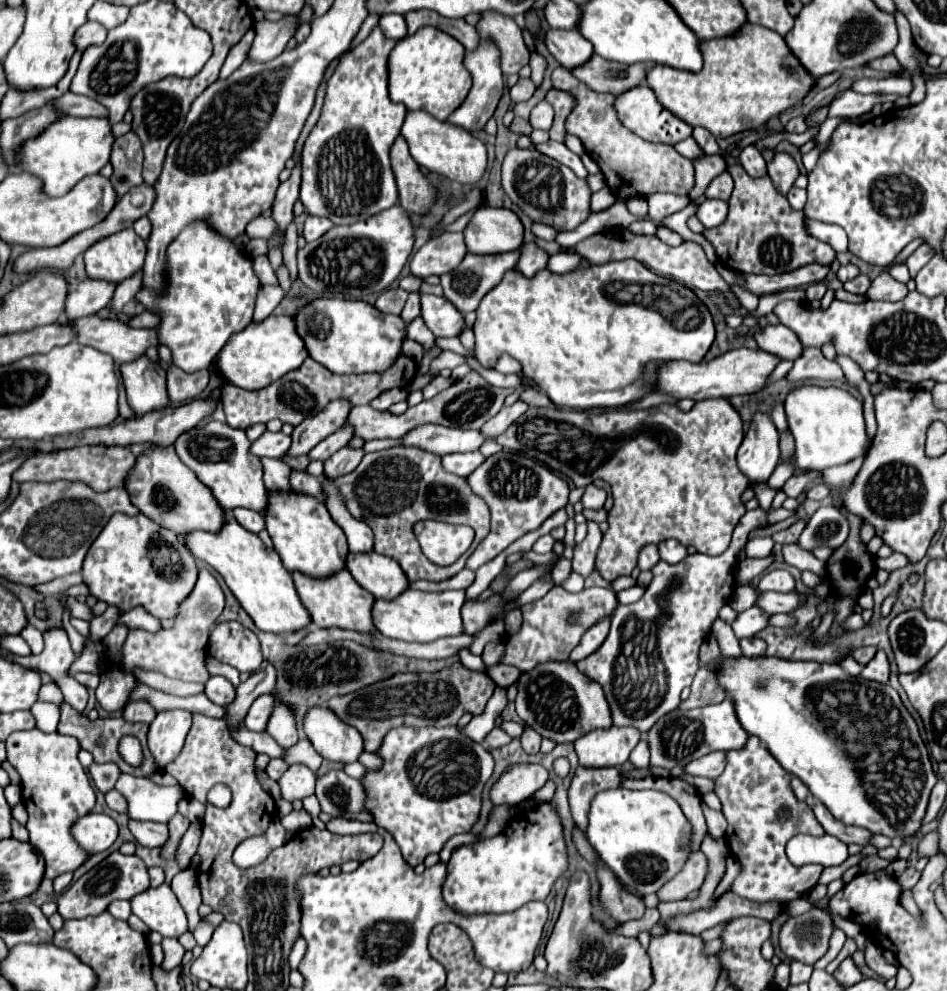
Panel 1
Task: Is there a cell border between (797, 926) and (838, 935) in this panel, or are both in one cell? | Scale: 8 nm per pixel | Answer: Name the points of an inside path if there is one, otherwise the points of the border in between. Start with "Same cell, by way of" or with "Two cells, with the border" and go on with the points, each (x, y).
Two cells, with the border (813, 966), (814, 963), (818, 961), (818, 959), (821, 959), (828, 952), (830, 937), (832, 936), (835, 927)

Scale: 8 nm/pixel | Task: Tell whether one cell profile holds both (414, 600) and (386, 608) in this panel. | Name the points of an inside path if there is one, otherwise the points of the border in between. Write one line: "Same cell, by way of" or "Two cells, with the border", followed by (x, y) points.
Same cell, by way of (401, 609)

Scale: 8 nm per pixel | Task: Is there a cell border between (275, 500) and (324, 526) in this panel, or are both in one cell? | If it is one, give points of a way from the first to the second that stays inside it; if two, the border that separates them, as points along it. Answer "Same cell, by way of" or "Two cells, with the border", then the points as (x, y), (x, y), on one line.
Same cell, by way of (319, 522)

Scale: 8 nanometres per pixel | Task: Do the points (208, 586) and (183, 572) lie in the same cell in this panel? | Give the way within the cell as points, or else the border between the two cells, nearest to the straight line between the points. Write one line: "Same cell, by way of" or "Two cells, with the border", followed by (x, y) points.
Two cells, with the border (174, 620), (178, 616), (180, 605), (183, 604), (184, 601), (188, 600), (190, 593), (192, 593), (192, 591), (195, 589), (199, 577), (200, 567)

